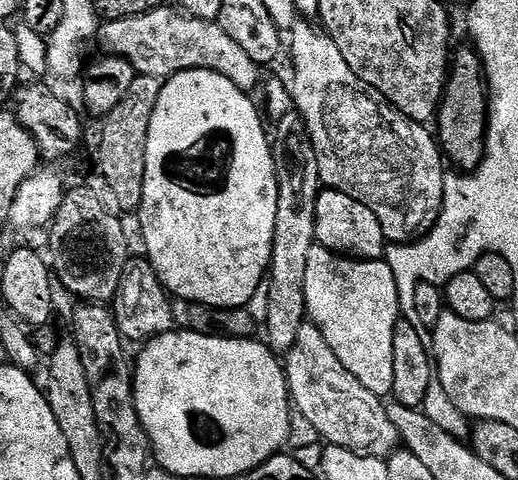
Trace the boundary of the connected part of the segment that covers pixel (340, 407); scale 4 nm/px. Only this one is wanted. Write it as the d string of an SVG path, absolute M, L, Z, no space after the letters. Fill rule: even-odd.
M307 323L299 327L299 336L295 338L295 347L287 354L287 360L284 362L285 378L289 384L289 396L296 412L305 416L305 421L318 433L322 442L330 445L338 445L352 453L358 453L364 457L380 457L388 459L391 454L396 453L399 448L399 438L395 429L395 423L387 417L385 410L386 402L382 398L376 397L343 363L339 363L339 355L331 351L331 346L327 339L323 339L323 331L312 323Z

